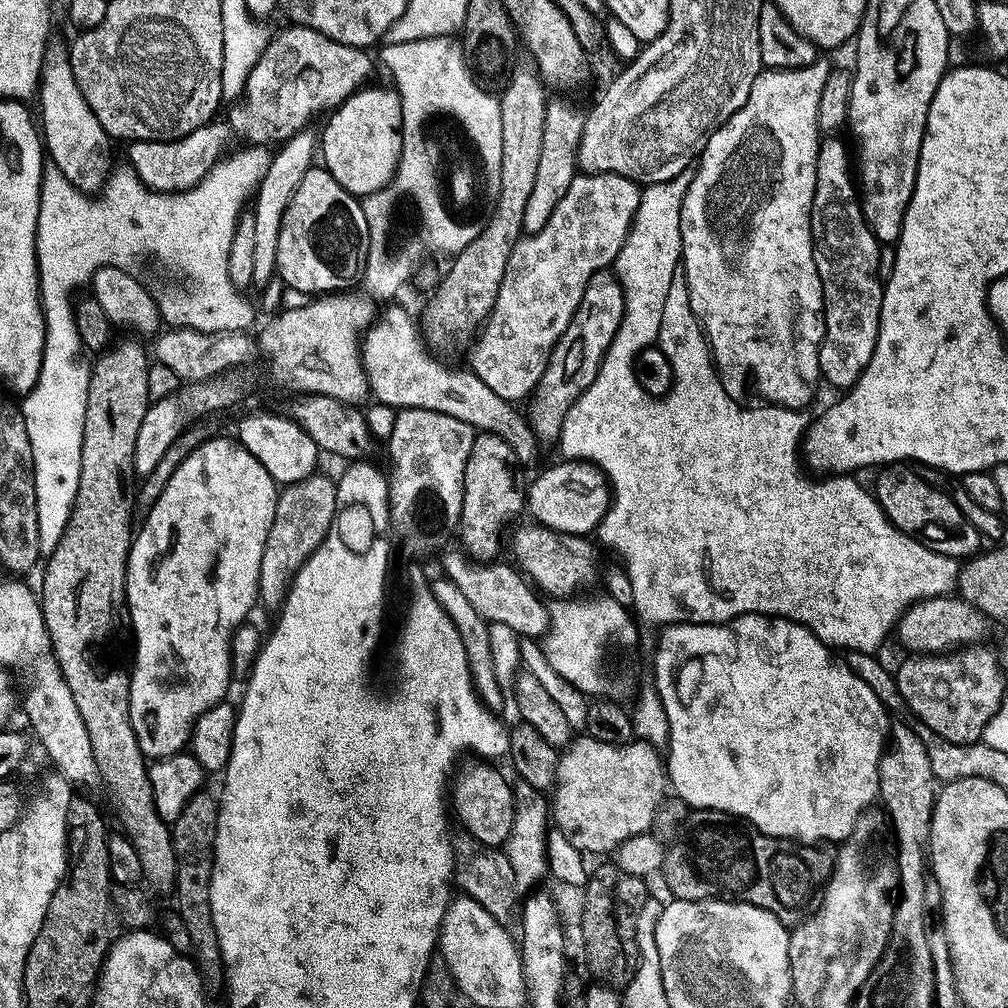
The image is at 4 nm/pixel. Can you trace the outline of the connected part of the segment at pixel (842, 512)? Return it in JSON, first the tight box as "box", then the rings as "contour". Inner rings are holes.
{"box":[558,169,961,653],"contour":[[[688,169],[666,183],[647,185],[641,191],[639,210],[636,211],[632,228],[620,248],[614,261],[614,271],[623,286],[624,316],[614,342],[608,348],[596,380],[583,392],[566,414],[564,425],[560,431],[558,447],[564,460],[582,460],[596,465],[608,478],[612,503],[608,513],[602,518],[598,529],[599,543],[613,548],[624,559],[628,567],[628,576],[636,587],[637,596],[633,598],[631,607],[641,620],[657,620],[657,625],[663,626],[669,622],[688,621],[698,624],[714,624],[732,620],[735,616],[758,612],[773,618],[787,618],[804,624],[816,635],[821,642],[833,649],[845,651],[863,651],[875,653],[876,647],[887,638],[888,632],[893,631],[894,622],[902,615],[902,605],[908,606],[917,600],[930,596],[948,594],[957,587],[961,565],[951,556],[943,556],[926,546],[922,546],[913,536],[907,536],[894,527],[888,516],[881,510],[875,495],[862,488],[851,475],[836,474],[827,477],[828,480],[812,480],[800,474],[798,444],[807,433],[810,418],[806,412],[783,406],[765,405],[766,408],[742,408],[740,402],[725,392],[719,373],[715,369],[703,328],[690,310],[689,288],[686,286],[685,268],[681,263],[681,202],[688,189],[693,171]],[[659,336],[660,347],[669,356],[672,373],[676,375],[672,387],[662,395],[648,391],[639,380],[636,363],[641,352],[651,347]]]}

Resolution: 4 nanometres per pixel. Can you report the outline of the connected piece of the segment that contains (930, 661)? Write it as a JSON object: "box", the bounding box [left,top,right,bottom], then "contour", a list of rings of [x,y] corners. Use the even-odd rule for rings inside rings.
{"box":[894,646,1006,744],"contour":[[[965,646],[947,654],[912,654],[907,657],[909,660],[901,662],[900,669],[895,669],[894,675],[901,701],[929,728],[929,733],[955,744],[974,744],[983,737],[984,727],[988,725],[990,718],[994,718],[1006,694],[1006,676],[1000,671],[997,653],[984,647]]]}

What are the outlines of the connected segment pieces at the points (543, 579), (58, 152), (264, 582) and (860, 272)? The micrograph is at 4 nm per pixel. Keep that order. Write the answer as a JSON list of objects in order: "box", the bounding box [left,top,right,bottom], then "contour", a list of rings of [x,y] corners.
[{"box":[512,523,600,596],"contour":[[[527,523],[512,532],[512,552],[516,555],[514,564],[541,593],[572,596],[583,588],[595,586],[600,576],[600,556],[596,553],[597,545],[592,545],[588,536],[564,536],[541,524]]]},{"box":[38,44,114,194],"contour":[[[54,44],[44,53],[44,64],[40,68],[38,85],[38,124],[42,129],[43,146],[51,163],[75,188],[96,194],[103,189],[105,180],[114,168],[112,152],[108,149],[110,137],[102,122],[98,122],[94,110],[90,110],[74,78],[69,49],[65,45],[63,48],[60,44]]]},{"box":[260,474,338,605],"contour":[[[313,474],[279,489],[274,510],[274,522],[268,531],[266,546],[262,550],[260,567],[261,601],[279,605],[283,601],[290,581],[296,571],[310,558],[312,551],[328,536],[332,519],[338,511],[336,499],[337,481],[328,476]]]},{"box":[812,134,884,390],"contour":[[[832,134],[821,139],[818,150],[812,203],[812,249],[824,291],[824,341],[818,344],[820,375],[834,387],[848,390],[862,375],[876,349],[884,284],[878,276],[881,243],[868,229],[861,205],[851,200],[854,176],[848,173],[850,148],[838,137]]]}]

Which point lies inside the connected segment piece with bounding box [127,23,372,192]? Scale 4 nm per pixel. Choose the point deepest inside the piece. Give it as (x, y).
(300, 73)

